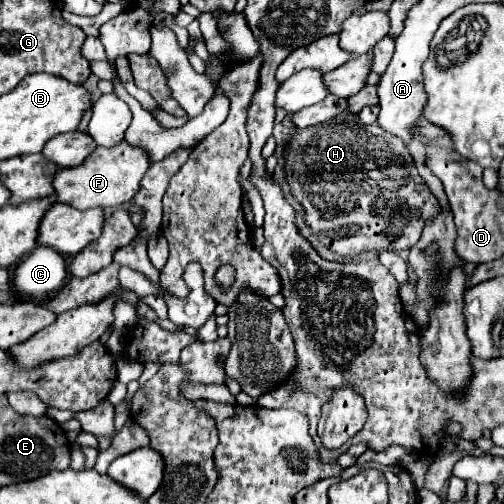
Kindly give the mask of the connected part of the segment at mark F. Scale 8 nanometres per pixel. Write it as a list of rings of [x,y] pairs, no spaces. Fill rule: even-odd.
[[[125,140],[117,144],[115,148],[103,148],[97,146],[83,164],[75,168],[59,168],[55,172],[55,202],[69,204],[77,210],[89,210],[89,208],[109,208],[109,206],[121,206],[131,202],[131,198],[137,194],[141,178],[149,170],[147,154]]]

